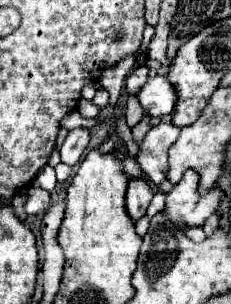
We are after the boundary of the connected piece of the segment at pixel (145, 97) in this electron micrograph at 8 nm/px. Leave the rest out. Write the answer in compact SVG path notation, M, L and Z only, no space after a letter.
M154 76L148 80L136 98L150 116L166 116L176 108L176 88L164 76Z

